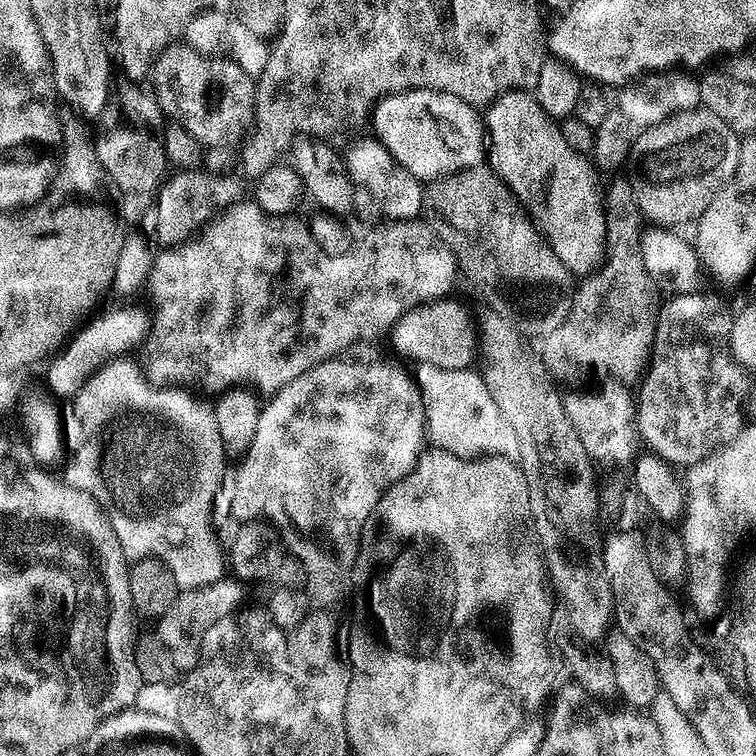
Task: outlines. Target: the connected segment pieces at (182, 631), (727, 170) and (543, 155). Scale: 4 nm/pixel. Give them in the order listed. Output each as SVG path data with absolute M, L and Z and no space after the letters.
M225 578L210 586L183 589L177 595L170 610L166 610L166 614L159 617L157 624L160 625L154 628L155 635L160 637L166 650L170 650L173 669L187 670L196 665L200 658L202 638L206 638L206 630L210 630L214 622L218 622L223 616L229 615L245 603L244 588L245 585L241 581Z
M703 106L688 108L685 112L674 112L665 120L658 121L657 124L647 125L636 136L636 141L630 144L630 162L632 158L632 176L630 175L630 183L632 185L632 193L636 196L636 206L640 209L640 215L645 221L651 222L656 226L678 226L674 224L682 224L686 220L699 217L703 212L705 204L725 187L726 181L735 173L739 164L740 141L741 137L732 131L730 126L726 126L726 122L722 122L722 118L718 118L718 114L710 114L710 110L706 110Z
M528 90L501 92L487 105L482 119L486 129L486 160L500 181L516 195L521 208L532 218L532 223L540 229L544 239L558 254L560 261L569 272L583 278L600 267L606 252L604 235L608 229L606 209L602 203L602 192L596 189L597 169L585 153L570 146L562 138L560 129L553 117L544 111Z

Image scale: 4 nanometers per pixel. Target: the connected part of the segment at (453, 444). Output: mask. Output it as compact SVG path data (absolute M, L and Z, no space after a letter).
M434 364L419 365L414 379L424 400L426 440L433 449L469 458L477 454L508 456L517 451L514 430L502 418L502 410L494 406L494 398L486 390L483 375L467 368L443 368Z

